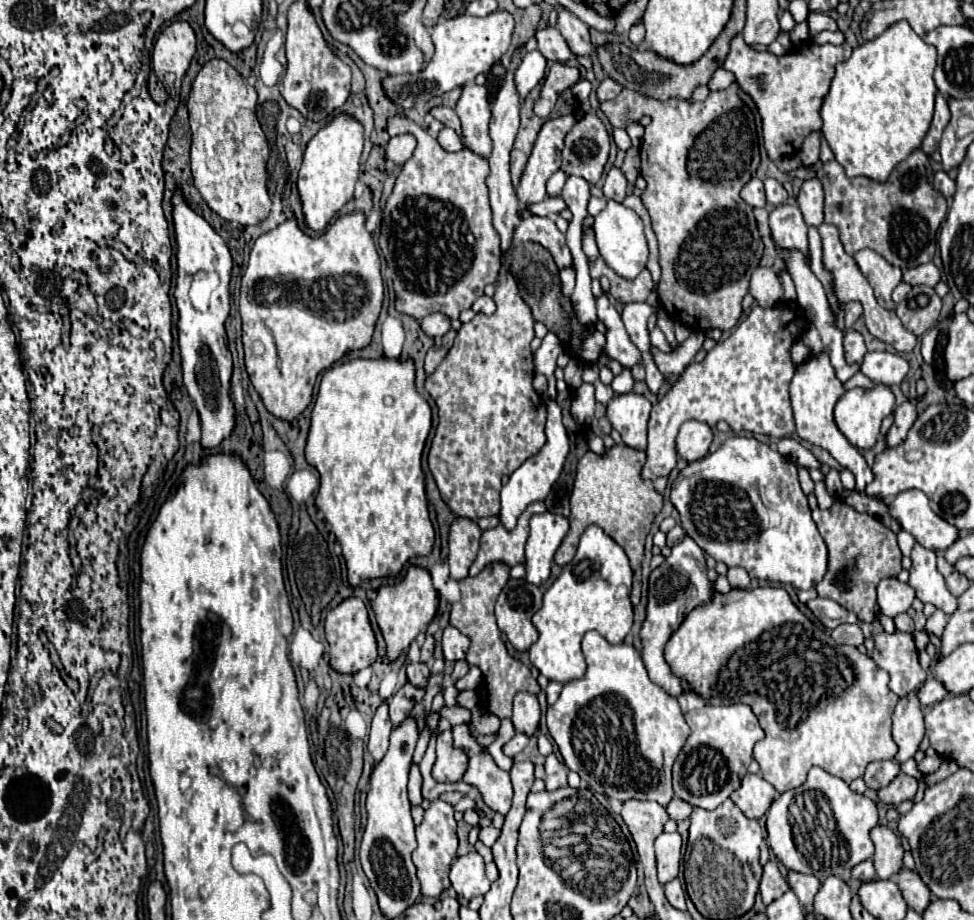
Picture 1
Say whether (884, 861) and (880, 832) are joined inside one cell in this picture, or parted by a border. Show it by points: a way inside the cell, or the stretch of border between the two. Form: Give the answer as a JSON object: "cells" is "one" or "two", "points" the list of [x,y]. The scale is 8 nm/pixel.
{"cells":"one","points":[[885,847]]}

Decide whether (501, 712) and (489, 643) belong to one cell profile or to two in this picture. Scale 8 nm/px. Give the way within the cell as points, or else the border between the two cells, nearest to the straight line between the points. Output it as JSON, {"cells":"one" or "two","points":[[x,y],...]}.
{"cells":"one","points":[[490,655]]}

